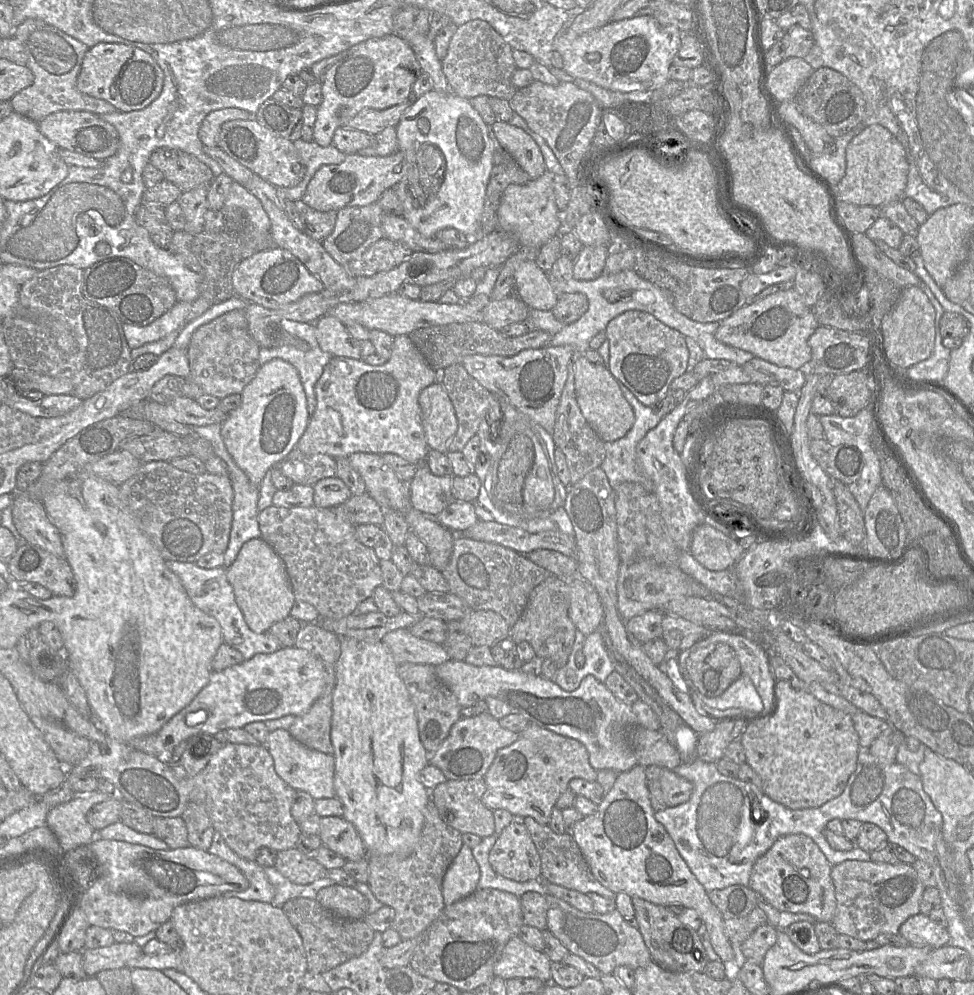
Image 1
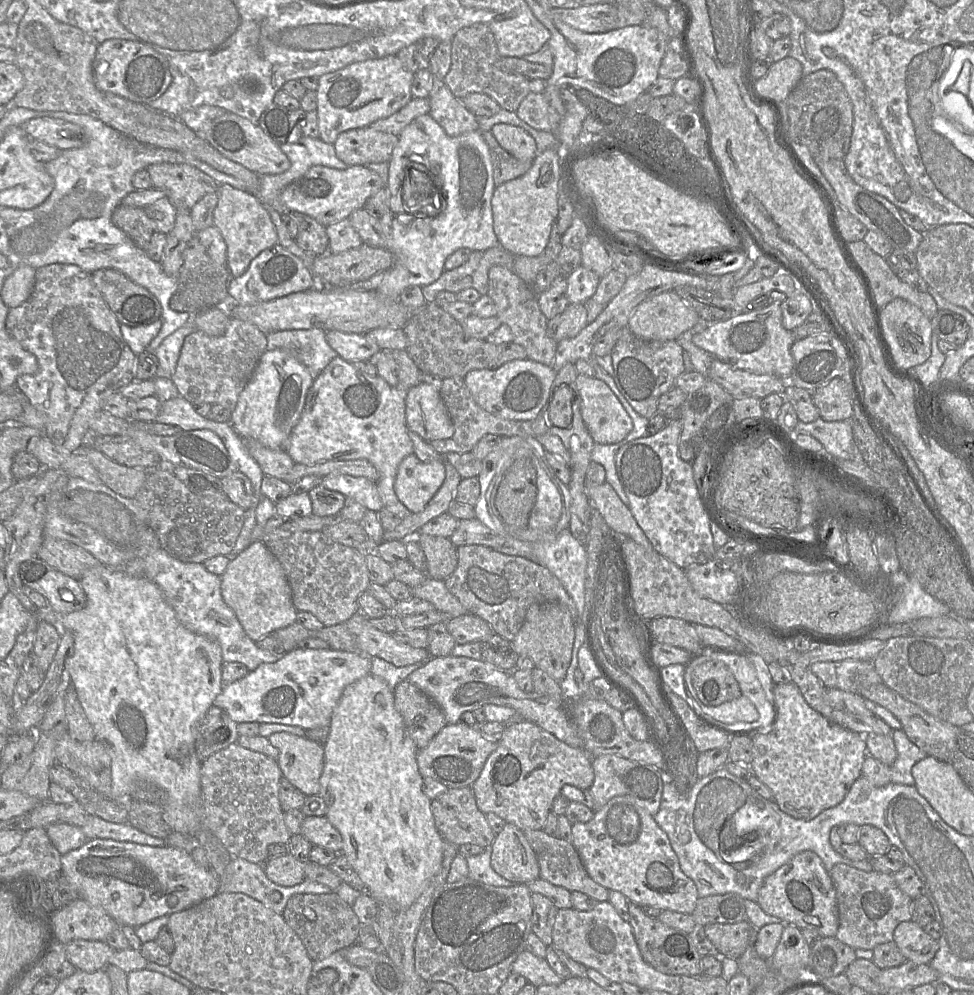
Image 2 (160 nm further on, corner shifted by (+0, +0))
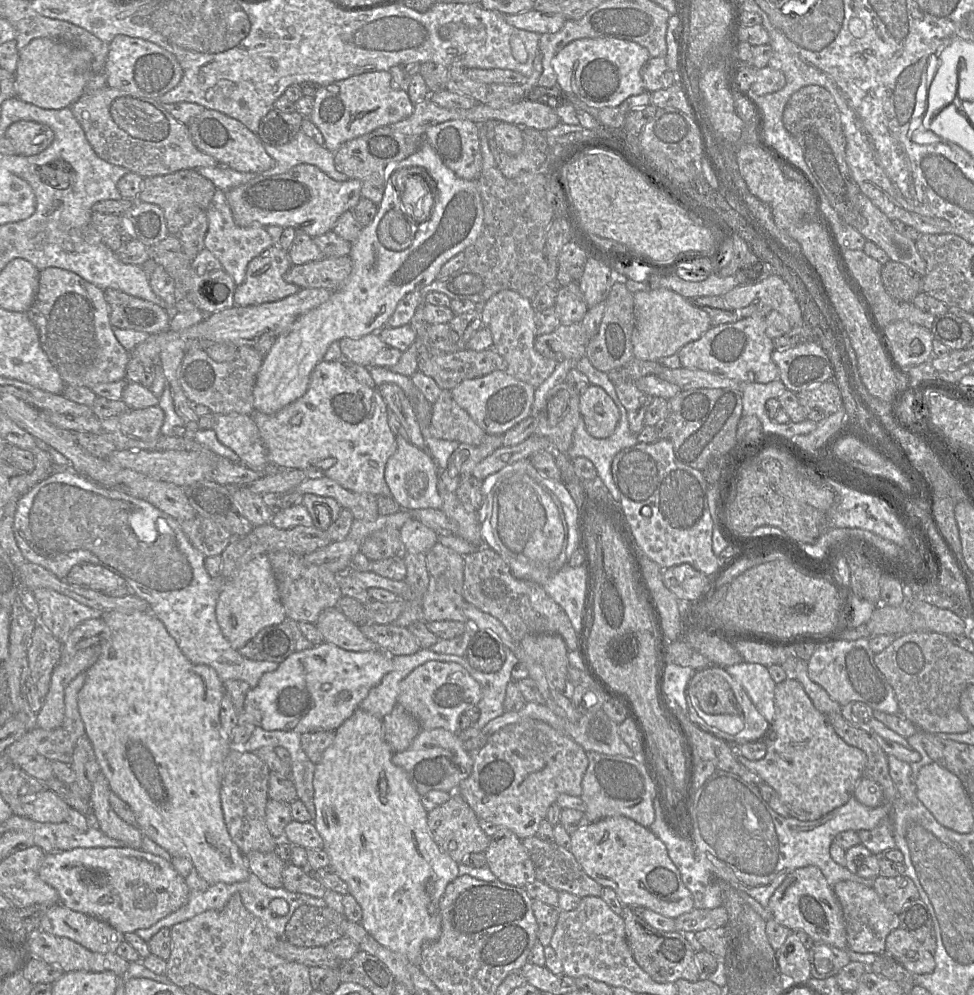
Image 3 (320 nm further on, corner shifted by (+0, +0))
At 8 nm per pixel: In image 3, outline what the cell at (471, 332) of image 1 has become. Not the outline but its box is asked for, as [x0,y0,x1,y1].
[409,303,506,390]

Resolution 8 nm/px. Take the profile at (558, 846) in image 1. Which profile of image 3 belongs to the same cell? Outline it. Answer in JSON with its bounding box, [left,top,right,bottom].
[522,835,603,898]

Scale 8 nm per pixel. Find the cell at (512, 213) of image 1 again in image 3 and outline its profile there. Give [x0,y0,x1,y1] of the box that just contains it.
[552,38,650,108]

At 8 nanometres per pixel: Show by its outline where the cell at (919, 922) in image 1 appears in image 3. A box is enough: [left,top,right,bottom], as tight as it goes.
[885,927,935,975]

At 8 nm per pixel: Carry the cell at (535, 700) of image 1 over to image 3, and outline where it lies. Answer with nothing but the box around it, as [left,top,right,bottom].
[397,661,481,733]

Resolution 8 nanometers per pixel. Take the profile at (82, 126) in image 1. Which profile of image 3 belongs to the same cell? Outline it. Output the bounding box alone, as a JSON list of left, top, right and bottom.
[4,120,55,156]

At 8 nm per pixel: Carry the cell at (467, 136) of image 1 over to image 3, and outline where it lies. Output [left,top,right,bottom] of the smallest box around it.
[253,140,484,415]

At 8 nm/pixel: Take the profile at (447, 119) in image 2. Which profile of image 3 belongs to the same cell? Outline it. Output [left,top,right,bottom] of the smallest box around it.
[424,120,482,180]

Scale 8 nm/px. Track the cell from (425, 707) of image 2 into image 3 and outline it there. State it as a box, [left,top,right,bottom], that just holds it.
[382,703,422,753]

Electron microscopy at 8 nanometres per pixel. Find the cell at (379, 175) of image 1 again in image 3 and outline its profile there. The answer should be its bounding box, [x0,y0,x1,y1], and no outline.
[226,164,361,238]

